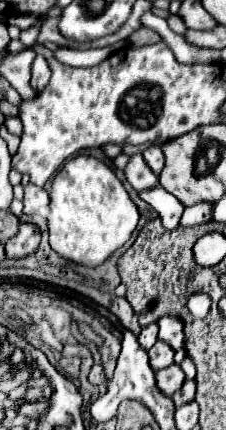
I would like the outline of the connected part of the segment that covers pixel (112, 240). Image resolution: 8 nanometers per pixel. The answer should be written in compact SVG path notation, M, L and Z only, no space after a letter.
M91 155L69 159L55 175L51 187L49 243L65 259L81 265L101 265L135 231L139 211L129 199L123 183L105 161Z

